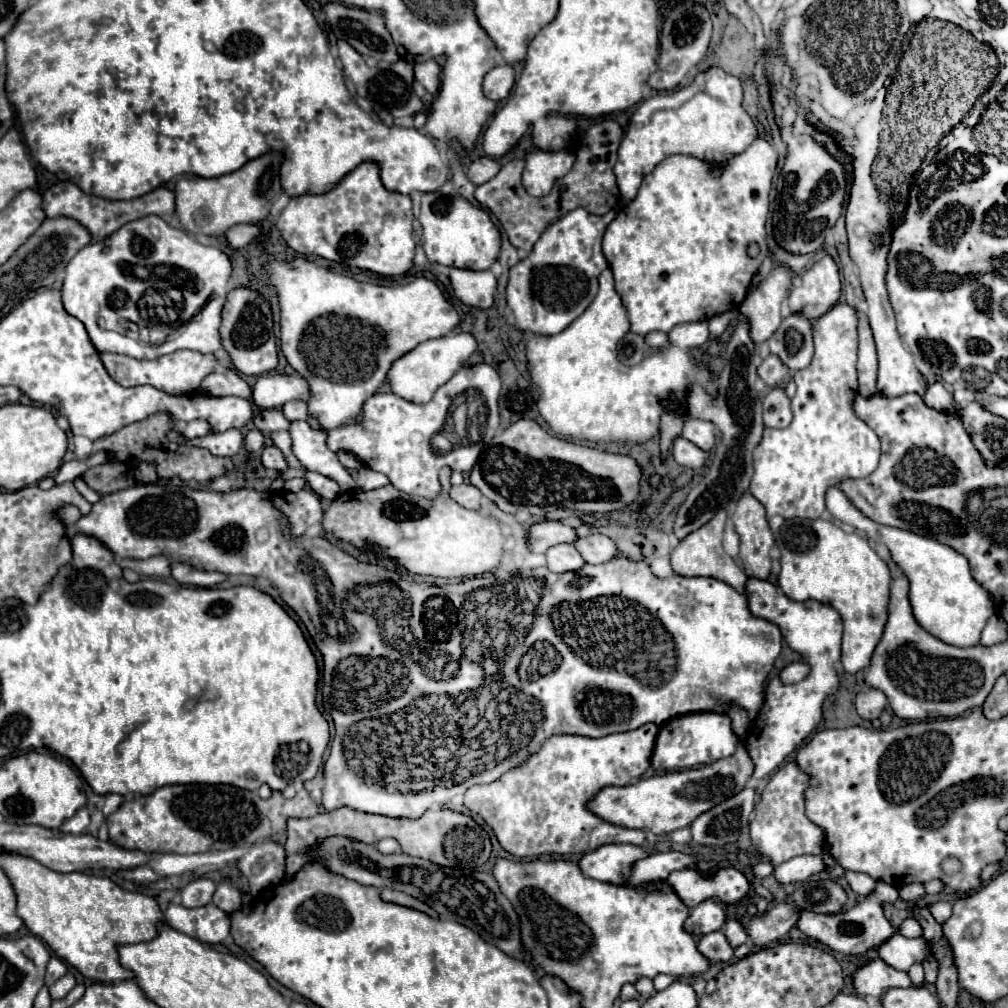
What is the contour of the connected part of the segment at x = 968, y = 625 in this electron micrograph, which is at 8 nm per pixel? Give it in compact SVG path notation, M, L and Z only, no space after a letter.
M829 488L825 502L827 502L827 510L837 520L851 524L857 530L865 532L869 538L883 540L887 544L893 560L901 566L903 574L911 582L909 600L913 606L913 614L927 632L931 632L933 636L937 636L939 640L951 646L977 646L979 644L983 626L995 614L995 602L989 596L989 592L985 592L985 588L973 580L969 562L963 554L959 554L957 550L933 538L873 522L871 518L861 514L839 488Z

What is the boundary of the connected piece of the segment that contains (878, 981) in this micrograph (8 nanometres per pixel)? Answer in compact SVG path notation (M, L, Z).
M877 958L855 972L853 984L857 988L857 994L881 998L887 988L909 988L911 978L907 972L895 970Z

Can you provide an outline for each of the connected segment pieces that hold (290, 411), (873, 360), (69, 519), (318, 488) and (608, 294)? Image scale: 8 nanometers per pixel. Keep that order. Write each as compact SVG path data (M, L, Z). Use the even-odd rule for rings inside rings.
M291 400L289 404L285 404L283 406L283 416L287 418L287 420L305 420L305 422L309 422L313 428L321 428L319 424L317 424L317 420L313 420L311 416L309 416L309 412L307 412L307 404L305 402L301 402L301 400Z
M855 308L859 318L859 358L857 358L857 376L859 376L859 394L873 396L877 394L877 354L875 342L869 328L869 320L861 308Z
M63 506L61 512L59 512L59 516L61 516L63 524L69 526L69 524L73 524L73 522L77 522L77 520L81 518L81 512L79 512L79 508L75 508L75 506Z
M305 470L305 480L307 480L307 484L311 486L311 490L313 490L317 496L321 496L321 498L335 500L335 498L341 494L341 488L339 488L337 482L329 480L329 478L325 478L325 476L317 474L317 472L307 472L307 470Z
M605 270L599 276L599 292L591 306L573 320L563 332L555 336L531 336L527 340L525 352L527 352L527 368L531 374L533 384L539 386L541 396L537 402L539 414L543 420L551 426L553 432L559 436L569 436L577 440L589 440L589 442L605 442L605 444L643 444L651 440L659 432L659 420L663 412L673 412L675 406L681 408L683 400L687 396L689 386L697 380L711 396L717 396L717 382L713 378L713 372L703 364L697 362L691 354L693 348L699 348L709 340L709 328L707 322L687 322L675 326L667 334L667 346L657 350L655 354L647 356L637 366L623 366L617 360L617 342L627 334L629 320L627 312L623 308L623 302L613 286L613 274L611 270Z

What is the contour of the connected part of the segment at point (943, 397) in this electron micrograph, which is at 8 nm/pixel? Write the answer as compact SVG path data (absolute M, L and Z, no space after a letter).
M935 382L927 388L923 400L925 400L925 404L929 404L929 408L935 408L939 412L951 412L953 410L953 396L939 382Z

